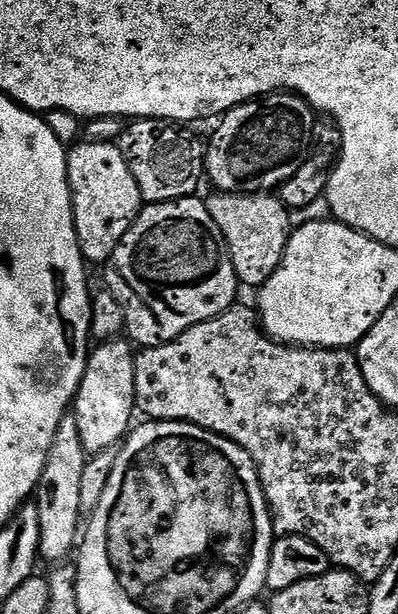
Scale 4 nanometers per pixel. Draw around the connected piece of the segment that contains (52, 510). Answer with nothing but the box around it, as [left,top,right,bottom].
[34,413,89,564]

